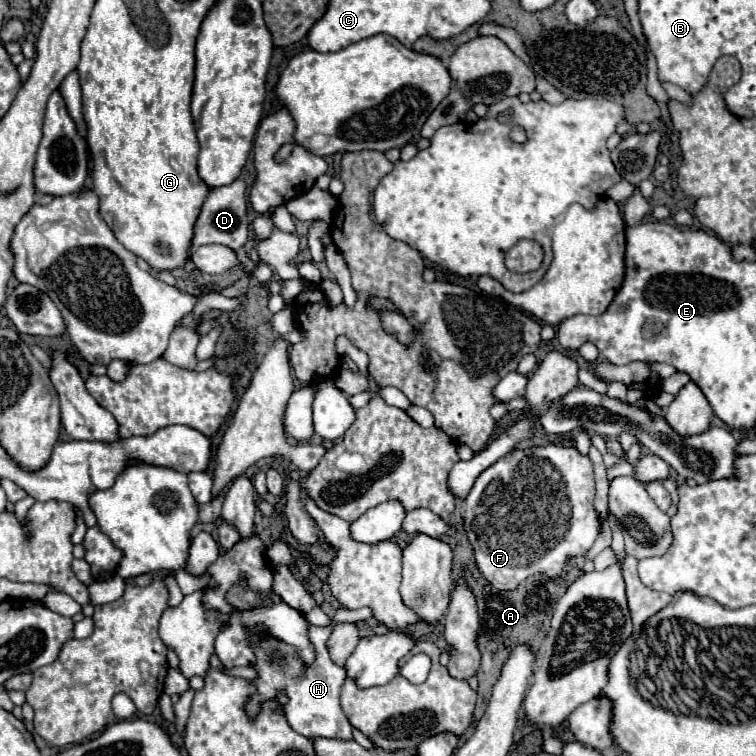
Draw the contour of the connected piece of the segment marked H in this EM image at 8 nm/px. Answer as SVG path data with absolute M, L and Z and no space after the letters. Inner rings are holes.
M341 609L341 611L337 611L337 615L333 617L333 623L329 627L315 627L315 625L309 627L309 637L311 637L311 643L315 645L315 651L317 651L317 659L313 665L303 665L297 659L295 649L291 649L289 645L285 645L277 639L271 639L271 637L263 637L261 645L255 651L255 655L257 655L255 669L259 673L259 679L253 681L257 687L257 695L247 703L249 717L255 717L259 713L261 701L275 699L275 693L283 691L289 697L289 703L283 707L283 711L287 713L289 725L297 733L311 737L311 739L315 739L315 737L351 739L353 727L347 721L347 717L343 715L343 709L339 705L339 691L341 691L341 685L345 679L345 667L335 665L331 661L331 655L327 653L329 633L337 621L343 621L343 617L345 617L345 611Z

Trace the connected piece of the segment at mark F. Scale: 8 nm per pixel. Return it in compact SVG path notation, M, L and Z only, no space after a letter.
M549 443L541 447L529 447L523 451L513 449L477 477L471 493L465 499L465 509L471 517L471 523L465 523L465 535L473 545L479 571L491 581L491 585L503 591L515 589L519 583L533 575L545 575L549 579L561 577L565 563L571 557L583 555L601 533L601 521L599 513L593 507L593 501L593 463L587 455L581 455L575 445L563 447Z

